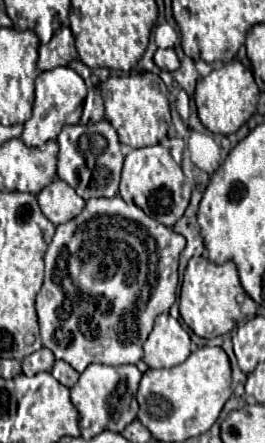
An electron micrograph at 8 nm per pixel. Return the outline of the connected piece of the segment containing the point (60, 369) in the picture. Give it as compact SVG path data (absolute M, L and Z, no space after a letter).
M56 361L54 369L52 369L52 375L54 375L64 387L72 387L72 385L78 381L78 377L80 377L80 373L74 371L66 361Z

